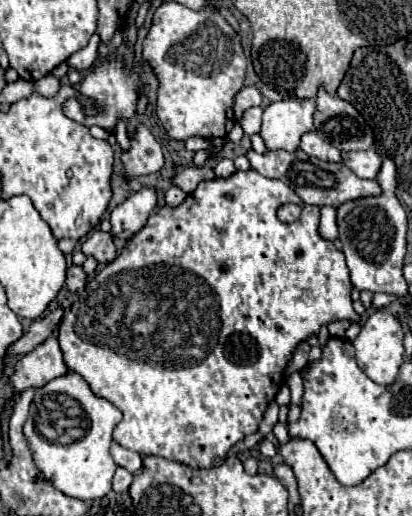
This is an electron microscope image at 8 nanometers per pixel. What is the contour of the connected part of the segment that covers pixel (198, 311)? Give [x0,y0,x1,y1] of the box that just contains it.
[58,170,358,468]

